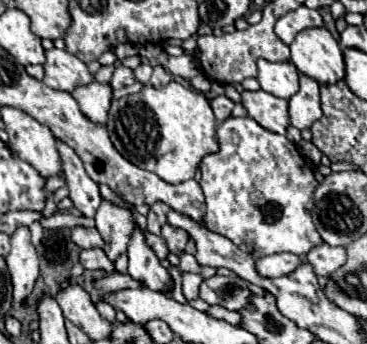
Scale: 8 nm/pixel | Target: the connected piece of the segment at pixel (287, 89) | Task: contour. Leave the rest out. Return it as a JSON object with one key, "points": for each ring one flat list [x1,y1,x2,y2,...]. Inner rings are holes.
{"points":[[259,60,259,84,261,90,289,100,297,90,299,90,299,72,291,62,269,62,269,60]]}

